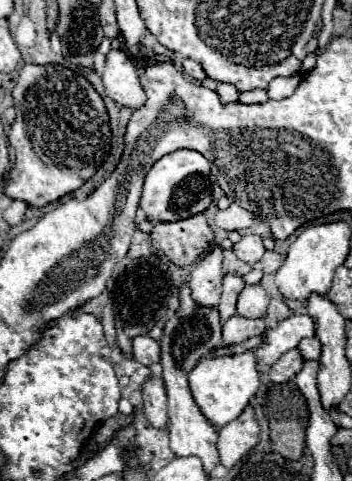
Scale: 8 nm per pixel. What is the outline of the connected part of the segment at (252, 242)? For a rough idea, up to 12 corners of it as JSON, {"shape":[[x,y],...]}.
{"shape":[[244,236],[232,250],[256,264],[266,252],[260,236]]}

